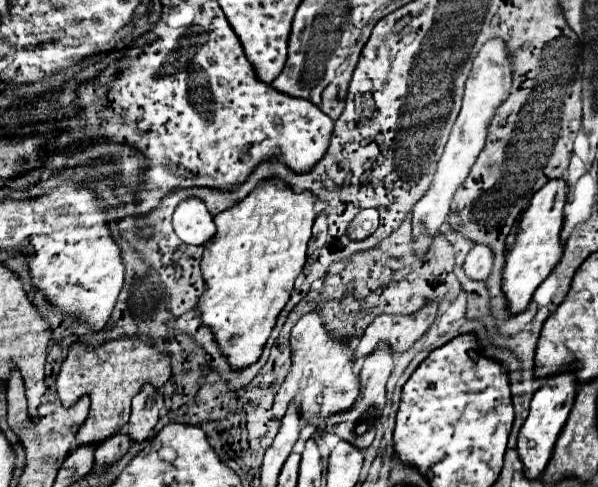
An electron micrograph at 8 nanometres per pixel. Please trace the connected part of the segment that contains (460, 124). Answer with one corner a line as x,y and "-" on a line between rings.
490,39
474,59
470,77
466,81
462,111
454,123
454,129
452,129
450,141
444,149
444,155
438,161
434,183
428,189
428,193
414,205
414,211
412,211
412,241
414,241
412,251
416,251
418,257
424,255
424,251
428,251
428,247
432,245
432,239
438,235
440,225
446,221
446,215
450,213
450,201
452,201
456,189
466,179
478,153
482,151
484,141
486,141
486,127
488,127
496,107
508,97
510,87
512,87
510,55
500,39

